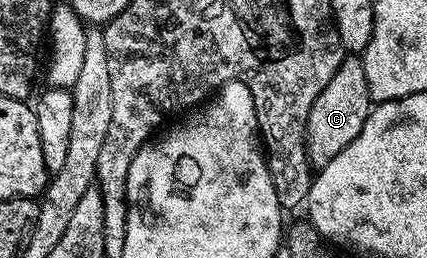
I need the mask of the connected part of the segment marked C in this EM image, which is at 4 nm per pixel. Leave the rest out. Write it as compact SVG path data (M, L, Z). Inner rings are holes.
M346 54L345 59L335 69L335 77L323 85L323 93L315 97L315 105L311 105L311 113L305 126L305 152L309 158L310 168L320 169L339 157L355 137L359 137L359 129L367 121L371 110L371 100L367 89L367 73L363 73L363 61L356 54Z

